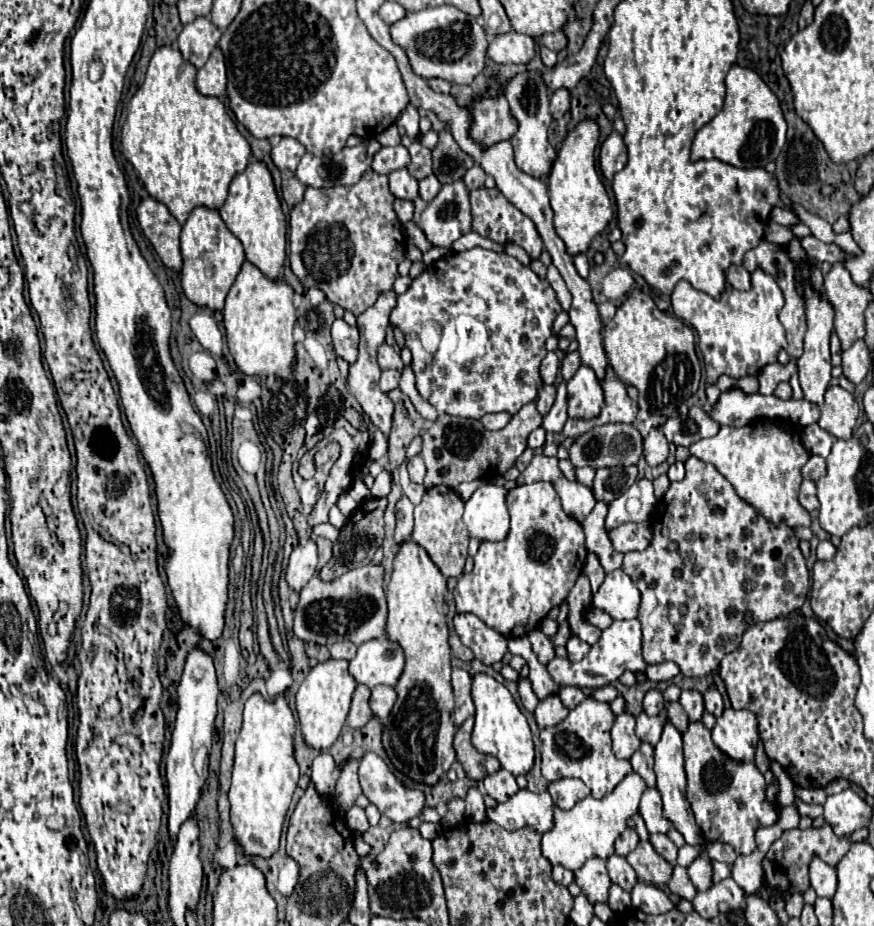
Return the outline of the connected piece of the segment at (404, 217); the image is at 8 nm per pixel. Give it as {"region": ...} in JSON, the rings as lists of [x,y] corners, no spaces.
{"region":[[[394,200],[394,212],[400,222],[408,222],[414,214],[414,204],[410,200]]]}

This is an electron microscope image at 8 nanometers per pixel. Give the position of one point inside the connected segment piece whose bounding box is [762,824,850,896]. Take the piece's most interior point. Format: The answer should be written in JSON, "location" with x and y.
{"location":[786,865]}

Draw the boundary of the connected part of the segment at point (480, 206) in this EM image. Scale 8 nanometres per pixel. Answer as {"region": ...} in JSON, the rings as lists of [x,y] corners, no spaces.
{"region":[[[478,188],[470,192],[470,204],[472,204],[472,230],[478,232],[484,238],[490,238],[498,244],[518,244],[522,246],[532,260],[540,258],[542,252],[542,240],[536,232],[536,226],[528,216],[524,216],[514,204],[506,200],[506,196],[498,188]]]}

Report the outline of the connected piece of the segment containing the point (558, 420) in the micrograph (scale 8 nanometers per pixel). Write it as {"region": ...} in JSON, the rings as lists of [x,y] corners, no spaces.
{"region":[[[562,382],[558,386],[558,394],[556,394],[554,406],[544,416],[544,422],[542,422],[542,428],[544,430],[548,430],[548,432],[562,432],[564,422],[568,418],[568,414],[566,414],[566,400],[568,400],[568,396],[566,396],[566,384]]]}

